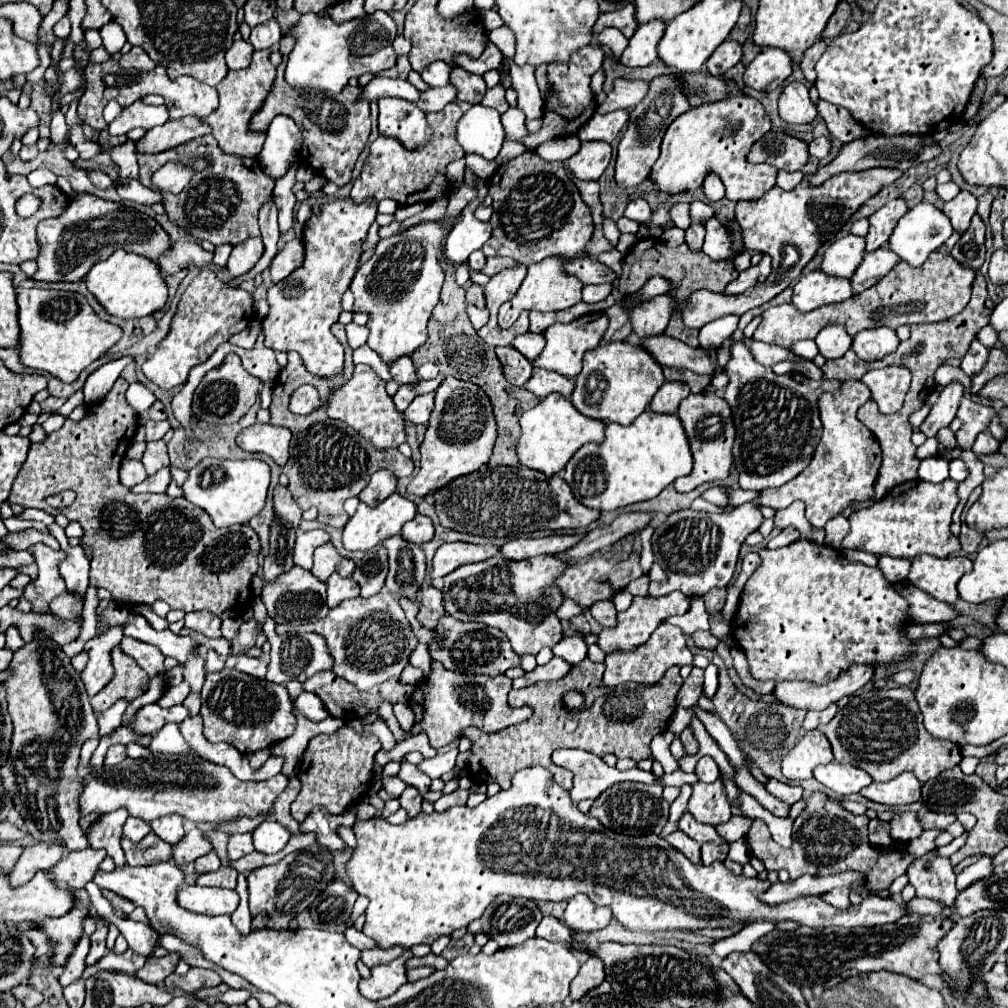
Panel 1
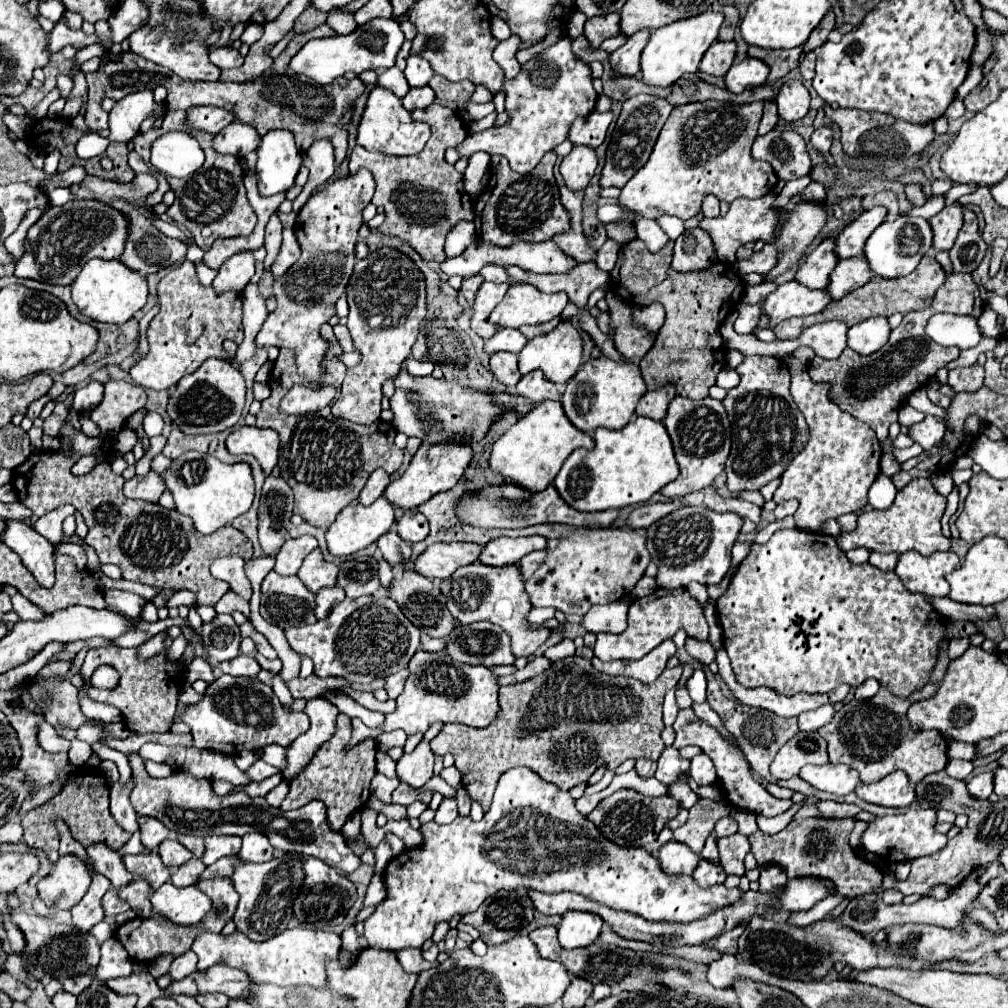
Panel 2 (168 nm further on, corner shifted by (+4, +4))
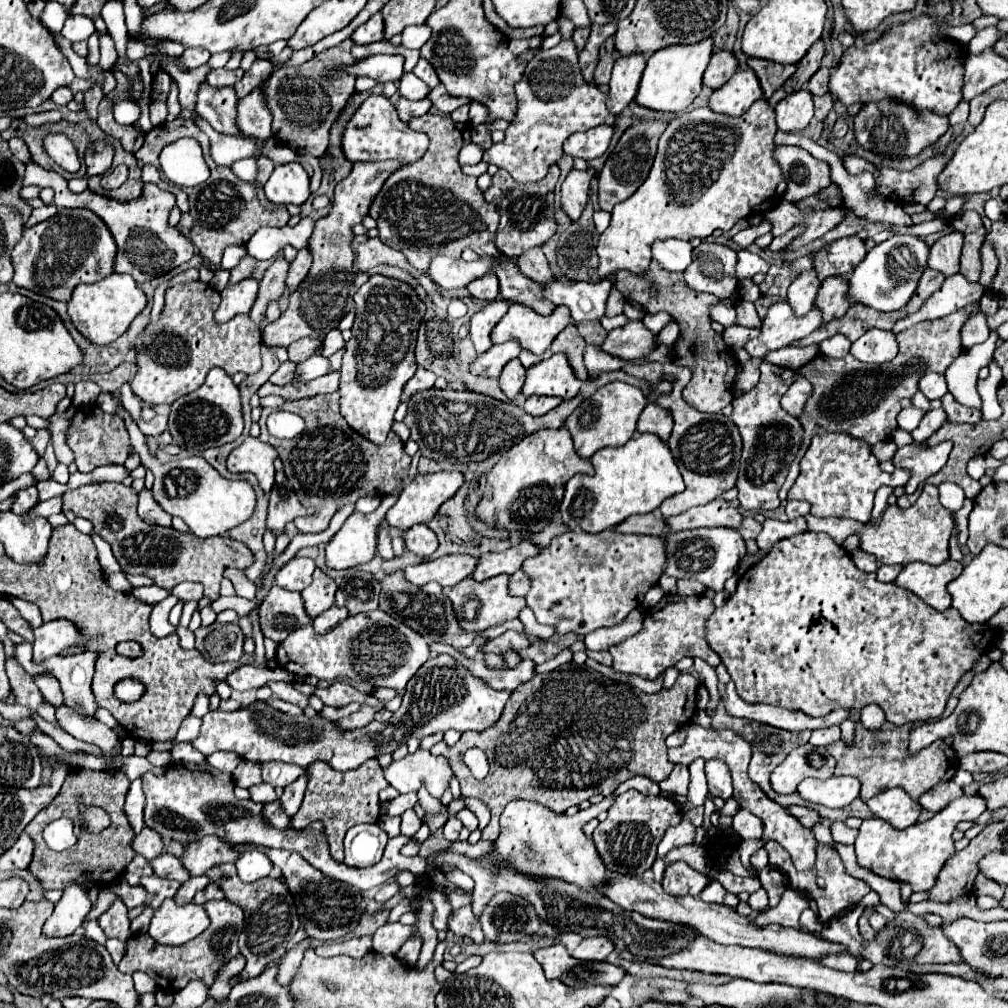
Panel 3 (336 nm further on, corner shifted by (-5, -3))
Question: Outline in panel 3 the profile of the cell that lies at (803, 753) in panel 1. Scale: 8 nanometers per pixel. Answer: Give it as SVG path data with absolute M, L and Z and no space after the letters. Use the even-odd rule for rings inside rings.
M810 743L796 747L770 775L772 789L776 793L794 793L802 779L816 777L828 779L834 775L836 759L826 747L814 747Z

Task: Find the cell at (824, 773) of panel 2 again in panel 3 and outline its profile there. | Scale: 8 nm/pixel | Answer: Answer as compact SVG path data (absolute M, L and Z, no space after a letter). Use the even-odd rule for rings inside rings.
M836 775L826 781L804 779L798 785L798 793L810 803L820 803L824 807L846 807L858 797L860 781L856 777Z

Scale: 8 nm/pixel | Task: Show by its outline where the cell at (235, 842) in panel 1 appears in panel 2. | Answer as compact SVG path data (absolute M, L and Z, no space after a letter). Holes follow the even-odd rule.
M207 836L205 838L205 852L203 852L201 860L205 866L209 866L223 856L237 854L239 848L241 848L239 836Z

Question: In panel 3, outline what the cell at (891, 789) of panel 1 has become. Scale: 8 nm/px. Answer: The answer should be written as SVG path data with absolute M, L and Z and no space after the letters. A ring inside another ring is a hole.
M902 787L888 789L888 791L874 795L868 801L868 807L876 817L892 823L898 829L914 825L922 811L920 803L916 799L912 799Z

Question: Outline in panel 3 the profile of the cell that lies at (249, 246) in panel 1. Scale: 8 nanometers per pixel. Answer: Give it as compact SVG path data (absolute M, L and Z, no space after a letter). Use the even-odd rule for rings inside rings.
M246 277L240 283L228 285L220 295L222 295L222 303L216 309L216 321L224 323L228 319L232 319L232 315L238 313L248 313L254 299L258 293L258 281L254 277Z

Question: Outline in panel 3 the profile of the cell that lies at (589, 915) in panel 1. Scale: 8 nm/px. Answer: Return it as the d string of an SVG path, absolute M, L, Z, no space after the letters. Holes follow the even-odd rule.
M604 935L586 937L582 943L572 951L572 957L584 961L606 961L606 957L614 951L614 943Z

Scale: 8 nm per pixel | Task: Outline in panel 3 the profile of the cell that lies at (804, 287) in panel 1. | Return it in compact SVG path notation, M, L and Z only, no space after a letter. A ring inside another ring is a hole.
M778 301L770 305L768 315L762 319L760 337L746 343L746 351L754 359L764 359L766 351L774 351L790 345L796 339L810 335L822 325L822 311L812 309L806 315L794 315L794 309L788 301Z

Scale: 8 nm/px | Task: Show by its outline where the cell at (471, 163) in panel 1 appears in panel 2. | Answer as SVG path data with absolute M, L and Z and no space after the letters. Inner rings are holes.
M561 38L557 44L545 48L539 56L521 64L521 72L513 80L505 80L503 92L505 112L509 116L507 124L469 134L457 146L457 150L461 156L471 156L475 152L505 156L509 166L519 174L531 172L545 152L553 150L567 138L571 120L577 116L587 116L591 110L595 110L597 102L589 66L571 52L571 38Z

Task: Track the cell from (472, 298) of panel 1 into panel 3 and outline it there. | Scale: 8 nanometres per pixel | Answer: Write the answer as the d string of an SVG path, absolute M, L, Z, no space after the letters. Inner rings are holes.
M484 275L484 279L476 279L468 285L472 297L482 301L494 301L500 295L500 287L496 283L496 275Z

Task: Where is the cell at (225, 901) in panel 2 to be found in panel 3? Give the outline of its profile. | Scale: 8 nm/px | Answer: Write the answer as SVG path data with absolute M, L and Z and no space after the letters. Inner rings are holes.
M228 899L208 901L204 905L204 909L210 917L210 927L204 933L200 933L196 939L192 939L180 947L178 945L160 945L146 933L132 935L126 941L126 953L124 953L122 961L118 963L120 971L124 971L124 973L144 971L148 975L162 977L168 981L168 985L174 991L186 987L192 979L204 979L208 985L212 985L214 977L218 973L218 967L224 961L238 955L238 935L244 927L244 909Z

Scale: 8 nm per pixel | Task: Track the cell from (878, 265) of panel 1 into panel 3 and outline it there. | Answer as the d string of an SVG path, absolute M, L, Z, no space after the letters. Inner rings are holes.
M828 277L822 281L820 295L816 297L816 307L824 311L824 323L842 317L852 299L848 299L848 279L846 277Z

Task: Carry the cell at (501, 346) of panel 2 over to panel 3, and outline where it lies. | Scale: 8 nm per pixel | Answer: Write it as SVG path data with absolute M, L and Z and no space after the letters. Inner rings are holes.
M510 339L506 343L500 345L492 345L488 349L488 353L478 355L478 359L472 363L472 371L476 375L488 375L488 377L496 377L504 365L508 361L512 361L514 357L518 357L522 351L522 345L518 343L518 339Z

